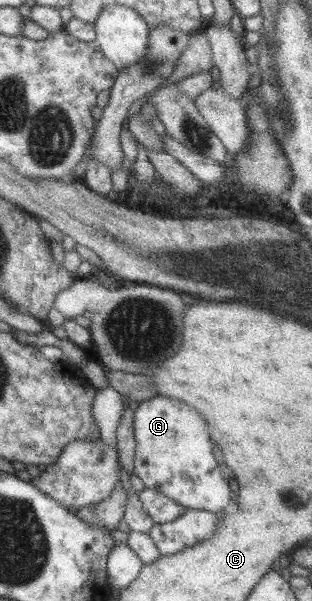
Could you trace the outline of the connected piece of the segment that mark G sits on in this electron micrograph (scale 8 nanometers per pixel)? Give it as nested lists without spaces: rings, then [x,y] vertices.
[[[154,395],[139,402],[133,412],[133,473],[145,488],[158,491],[186,509],[218,513],[231,501],[231,489],[219,475],[205,427],[199,413],[177,399]]]

